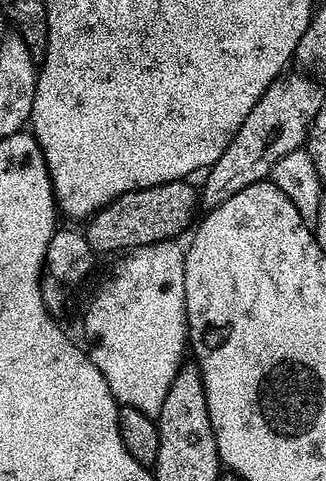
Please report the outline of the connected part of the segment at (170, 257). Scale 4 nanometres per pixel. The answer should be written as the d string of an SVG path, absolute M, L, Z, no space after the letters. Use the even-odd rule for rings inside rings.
M179 240L155 241L153 245L143 245L131 250L128 257L116 269L116 274L101 287L96 293L96 298L88 305L84 313L84 333L92 346L87 346L87 356L92 358L92 365L98 367L101 378L108 385L108 392L121 406L129 405L146 415L159 418L162 403L166 403L166 391L170 391L170 383L174 383L174 375L180 370L182 362L186 357L186 346L188 345L188 320L186 319L186 283L184 282L184 255L186 252Z

